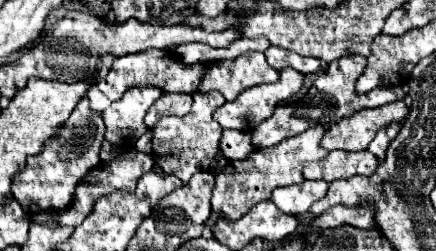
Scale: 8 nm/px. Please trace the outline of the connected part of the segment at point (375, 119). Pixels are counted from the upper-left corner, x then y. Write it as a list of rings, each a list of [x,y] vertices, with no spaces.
[[[404,98],[392,104],[384,104],[380,108],[364,108],[350,116],[344,116],[338,124],[330,126],[320,144],[326,150],[366,150],[366,146],[372,142],[380,128],[402,122],[408,112],[410,108],[406,106]]]

